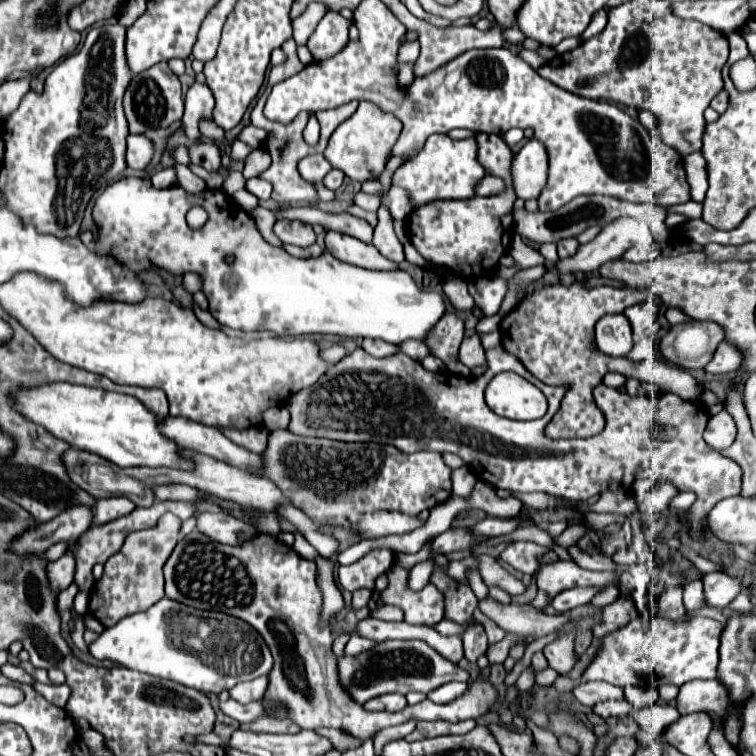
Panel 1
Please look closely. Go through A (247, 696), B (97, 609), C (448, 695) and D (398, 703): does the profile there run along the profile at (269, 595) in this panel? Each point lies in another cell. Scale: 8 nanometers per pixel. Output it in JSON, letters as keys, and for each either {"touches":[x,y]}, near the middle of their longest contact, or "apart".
{"A":{"touches":[267,686]},"B":{"touches":[165,564]},"C":{"touches":[450,701]},"D":{"touches":[382,710]}}

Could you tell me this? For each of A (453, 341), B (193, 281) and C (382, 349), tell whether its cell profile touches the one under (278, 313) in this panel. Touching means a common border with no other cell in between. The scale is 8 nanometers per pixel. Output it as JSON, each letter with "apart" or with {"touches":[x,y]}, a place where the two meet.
{"A":{"touches":[433,326]},"B":{"touches":[197,275]},"C":{"touches":[381,340]}}

